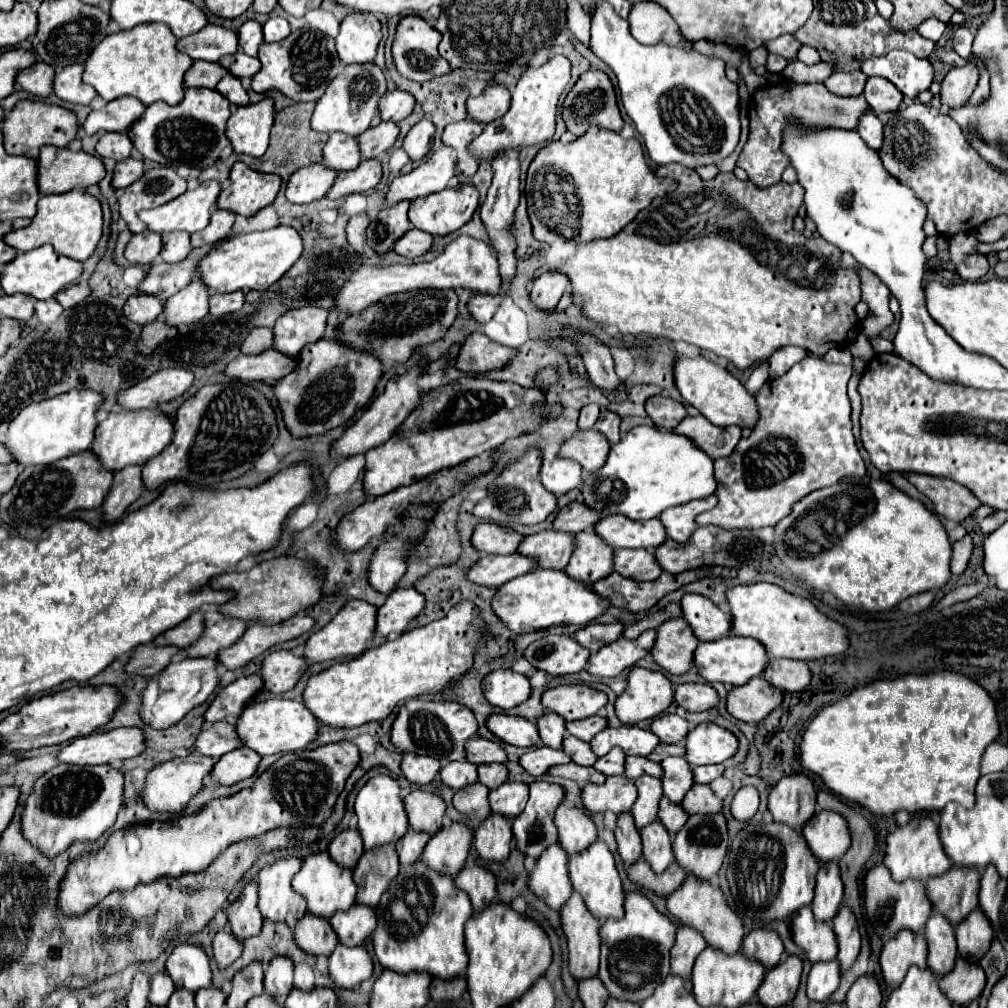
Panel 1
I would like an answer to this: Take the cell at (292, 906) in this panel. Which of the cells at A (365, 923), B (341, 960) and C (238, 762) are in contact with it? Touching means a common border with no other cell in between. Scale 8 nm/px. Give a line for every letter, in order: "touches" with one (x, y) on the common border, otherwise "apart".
A: apart
B: apart
C: apart

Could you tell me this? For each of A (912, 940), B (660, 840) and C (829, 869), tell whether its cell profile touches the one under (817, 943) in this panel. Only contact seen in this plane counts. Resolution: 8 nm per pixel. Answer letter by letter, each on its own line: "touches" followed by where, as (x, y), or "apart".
A: apart
B: apart
C: touches (815, 917)

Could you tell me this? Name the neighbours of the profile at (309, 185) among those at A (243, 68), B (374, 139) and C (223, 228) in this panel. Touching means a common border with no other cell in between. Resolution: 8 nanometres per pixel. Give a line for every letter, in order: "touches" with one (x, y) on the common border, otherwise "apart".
A: apart
B: apart
C: apart

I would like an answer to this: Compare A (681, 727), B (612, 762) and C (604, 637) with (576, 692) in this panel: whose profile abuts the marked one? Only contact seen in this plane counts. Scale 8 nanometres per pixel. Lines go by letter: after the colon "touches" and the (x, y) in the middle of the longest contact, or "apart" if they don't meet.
A: apart
B: apart
C: apart

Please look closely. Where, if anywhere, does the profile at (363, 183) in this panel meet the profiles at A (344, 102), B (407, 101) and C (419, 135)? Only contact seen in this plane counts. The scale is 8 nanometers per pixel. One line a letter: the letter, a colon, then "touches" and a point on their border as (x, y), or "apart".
A: apart
B: apart
C: apart

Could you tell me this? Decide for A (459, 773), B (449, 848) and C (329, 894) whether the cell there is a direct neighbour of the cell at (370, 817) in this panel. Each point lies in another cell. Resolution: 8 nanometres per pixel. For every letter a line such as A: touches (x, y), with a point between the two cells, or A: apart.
A: apart
B: apart
C: apart

